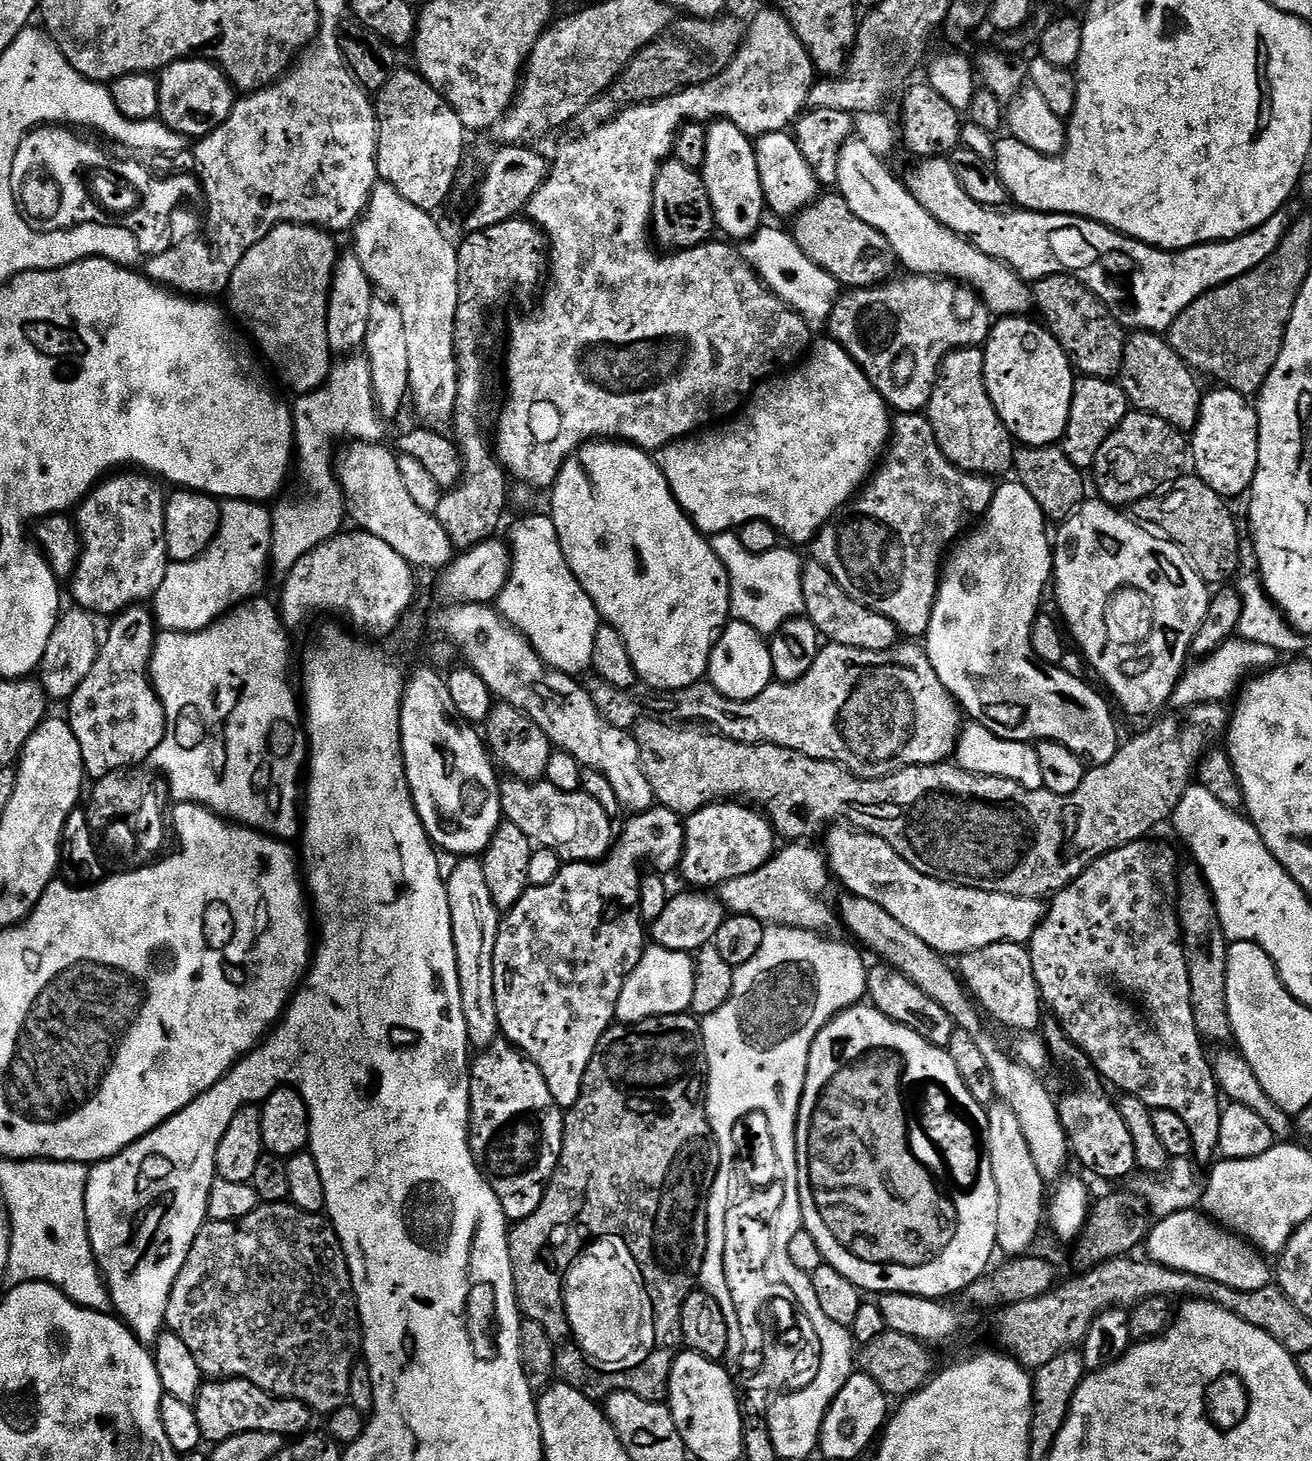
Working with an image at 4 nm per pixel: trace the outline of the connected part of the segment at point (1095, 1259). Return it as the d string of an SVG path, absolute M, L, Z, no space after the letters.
M1112 1192L1100 1201L1093 1203L1084 1231L1075 1241L1076 1260L1084 1270L1091 1270L1107 1263L1108 1260L1119 1260L1127 1257L1136 1247L1143 1245L1152 1231L1154 1217L1148 1203L1138 1192Z

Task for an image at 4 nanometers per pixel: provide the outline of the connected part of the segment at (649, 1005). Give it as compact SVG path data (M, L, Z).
M645 947L638 966L634 966L632 973L624 979L622 994L618 994L616 1020L621 1025L637 1024L643 1020L687 1013L694 998L695 969L696 961L689 953Z

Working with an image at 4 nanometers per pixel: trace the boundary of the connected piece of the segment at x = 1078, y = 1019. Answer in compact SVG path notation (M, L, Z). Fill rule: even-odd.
M1145 838L1135 840L1133 844L1127 844L1121 848L1116 848L1113 852L1108 852L1104 856L1098 857L1074 883L1066 885L1061 892L1055 893L1051 897L1044 913L1044 920L1034 930L1031 940L1026 947L1028 957L1034 970L1034 978L1038 982L1040 999L1046 1005L1051 1015L1059 1022L1064 1033L1072 1040L1072 1043L1084 1053L1090 1061L1091 1067L1095 1069L1101 1077L1104 1076L1125 1096L1133 1096L1150 1109L1161 1108L1162 1110L1174 1110L1174 1114L1181 1116L1186 1121L1186 1126L1190 1129L1190 1134L1194 1134L1195 1159L1208 1160L1213 1155L1217 1155L1220 1146L1220 1131L1222 1130L1222 1093L1220 1087L1216 1085L1216 1079L1212 1073L1209 1053L1204 1053L1206 1047L1202 1039L1198 1026L1194 1022L1194 1010L1192 1009L1192 991L1190 990L1190 974L1188 973L1188 959L1184 953L1184 941L1180 931L1180 921L1177 913L1172 912L1164 905L1164 888L1173 887L1178 876L1176 868L1176 852L1168 844L1151 844L1151 839ZM1111 980L1116 984L1121 984L1124 988L1129 988L1132 992L1140 995L1142 1003L1148 1007L1148 1016L1152 1019L1152 1029L1147 1032L1142 1025L1136 1021L1136 1016L1132 1013L1132 1008L1128 1004L1123 1004L1116 997L1116 992L1112 989Z

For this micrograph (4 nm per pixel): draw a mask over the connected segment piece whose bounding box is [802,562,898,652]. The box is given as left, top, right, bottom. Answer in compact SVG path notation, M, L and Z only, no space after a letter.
M808 562L804 564L802 575L802 588L804 594L804 612L812 625L820 631L825 641L842 646L854 646L858 650L870 650L871 652L888 652L897 647L898 630L890 618L862 606L862 602L854 602L842 586L820 564Z

